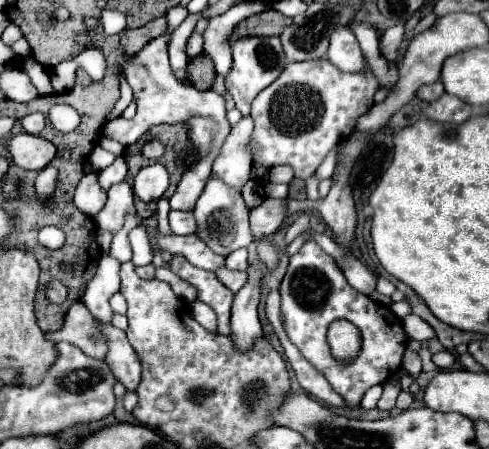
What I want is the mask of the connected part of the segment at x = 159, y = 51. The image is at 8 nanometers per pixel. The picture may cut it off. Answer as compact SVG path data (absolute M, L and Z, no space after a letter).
M156 38L150 44L146 44L128 64L124 64L124 78L128 80L134 98L136 98L136 116L132 120L116 118L114 122L108 124L108 136L118 140L124 146L130 146L136 142L142 134L154 125L159 124L188 124L190 126L190 138L194 140L194 146L200 152L198 162L184 172L182 182L178 184L174 196L170 198L170 208L172 210L192 210L206 186L206 180L210 176L212 162L218 158L220 148L228 136L230 124L226 118L226 106L224 98L212 90L208 92L198 92L194 86L178 80L170 68L168 62L168 50L166 50L166 38Z

